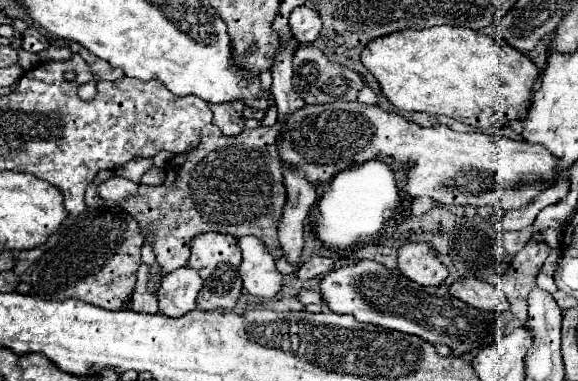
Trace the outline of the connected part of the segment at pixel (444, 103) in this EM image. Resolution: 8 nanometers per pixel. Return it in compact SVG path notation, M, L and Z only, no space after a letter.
M451 25L405 29L379 37L367 43L361 61L399 111L447 115L479 129L523 119L533 97L533 83L541 73L515 47L491 35Z

